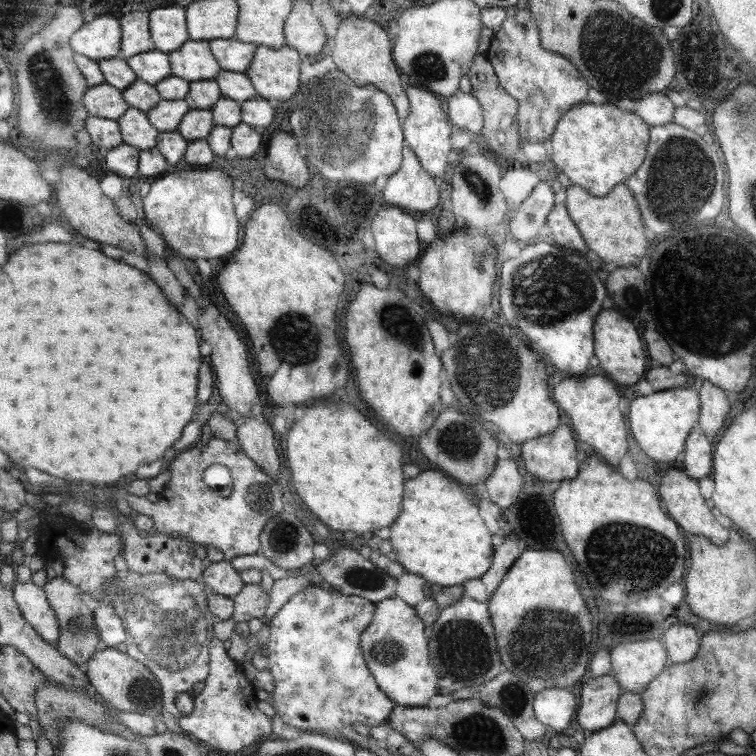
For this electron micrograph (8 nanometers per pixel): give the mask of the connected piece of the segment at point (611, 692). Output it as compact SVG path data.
M612 674L590 679L580 694L575 724L592 733L609 728L617 721L622 691L620 682Z

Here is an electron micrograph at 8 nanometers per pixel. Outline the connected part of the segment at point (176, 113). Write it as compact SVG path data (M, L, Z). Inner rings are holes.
M185 99L182 100L162 100L150 109L147 113L150 124L154 125L159 132L174 132L178 130L178 125L190 109L190 105Z

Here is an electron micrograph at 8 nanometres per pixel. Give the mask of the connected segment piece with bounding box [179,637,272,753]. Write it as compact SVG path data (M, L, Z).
M214 637L210 641L210 676L206 684L197 691L194 710L188 716L179 718L180 727L205 746L218 748L224 752L238 753L256 742L262 736L272 734L272 717L256 708L254 686L244 678L244 668L228 656L222 640Z

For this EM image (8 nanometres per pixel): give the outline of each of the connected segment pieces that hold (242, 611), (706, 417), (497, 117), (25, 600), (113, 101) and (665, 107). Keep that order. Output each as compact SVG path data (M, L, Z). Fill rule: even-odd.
M250 584L239 595L231 597L234 602L232 619L237 622L248 622L260 618L269 610L270 594L264 592L260 585Z
M710 380L703 381L700 392L702 410L699 428L705 436L716 436L716 432L724 426L726 414L730 412L728 393Z
M486 54L478 55L474 59L472 70L468 74L472 87L471 93L477 97L478 102L484 109L485 130L482 130L482 136L485 138L488 148L504 158L514 158L516 152L520 151L522 136L520 125L518 124L518 113L520 111L519 102L506 92L505 87L497 79L496 70L493 63Z
M31 580L14 583L13 595L22 616L32 628L45 640L56 645L59 637L58 618L52 606L48 604L43 588Z
M108 83L89 87L84 96L85 107L89 116L97 116L106 120L118 120L129 110L124 92Z
M652 92L636 101L634 114L649 123L651 127L672 123L676 106L664 93Z

